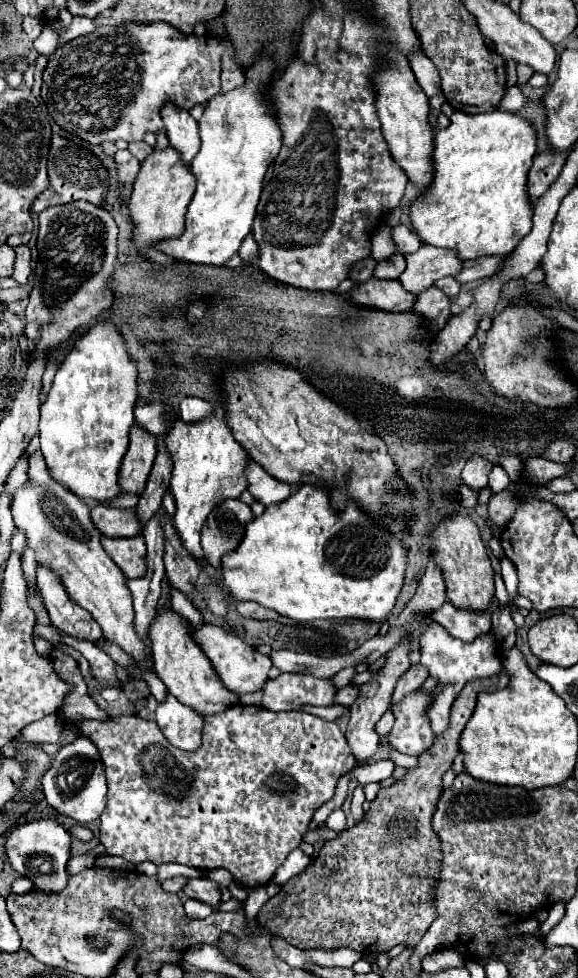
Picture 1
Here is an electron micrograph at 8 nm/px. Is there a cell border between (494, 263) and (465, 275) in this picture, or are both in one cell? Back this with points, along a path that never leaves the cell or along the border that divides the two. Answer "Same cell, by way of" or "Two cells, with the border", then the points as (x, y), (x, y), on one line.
Same cell, by way of (479, 272)

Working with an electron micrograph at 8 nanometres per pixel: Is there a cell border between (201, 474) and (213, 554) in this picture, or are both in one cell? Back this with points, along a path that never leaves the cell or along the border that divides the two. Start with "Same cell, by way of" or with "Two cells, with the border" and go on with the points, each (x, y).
Two cells, with the border (204, 562), (205, 556), (201, 547), (201, 531), (205, 521), (220, 504), (232, 498), (239, 498)

